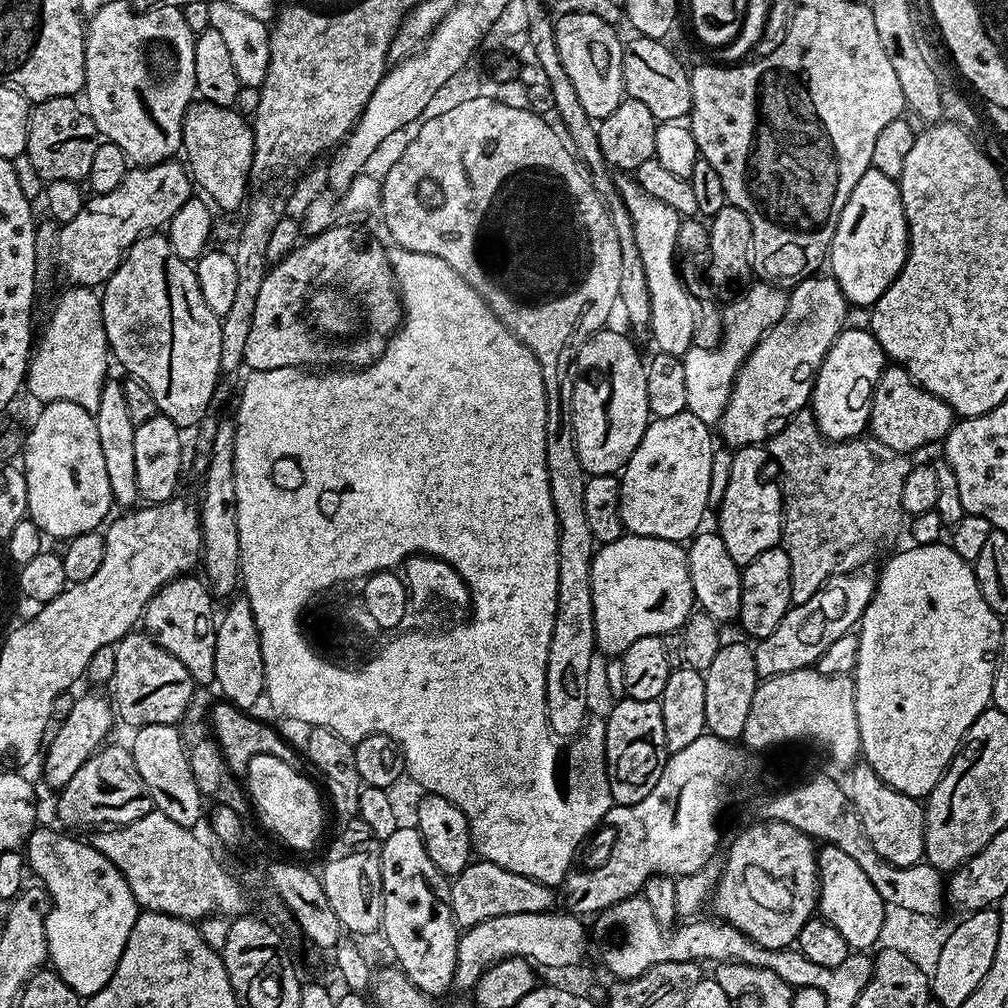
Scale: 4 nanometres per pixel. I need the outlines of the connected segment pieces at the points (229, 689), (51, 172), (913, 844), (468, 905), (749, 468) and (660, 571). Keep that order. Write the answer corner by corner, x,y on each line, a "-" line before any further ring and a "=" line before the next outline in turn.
232,598
227,601
228,609
219,617
214,642
214,681
219,695
229,704
245,710
255,709
255,704
262,700
264,690
264,667
262,666
262,646
258,638
258,626
254,622
254,614
250,610
250,602
246,598
=
70,96
46,98
31,105
28,113
28,137
26,161
41,176
41,181
87,181
90,165
94,162
94,150
102,143
96,123
82,107
79,99
=
857,762
847,773
848,797
856,808
858,818
866,830
866,838
878,850
888,864
894,866
914,866
924,860
924,809
925,805
917,797
907,796
894,790
869,764
=
473,859
450,880
450,910
461,929
467,930
486,918
502,918
502,914
538,914
557,907
558,892
551,884
514,874
489,860
=
747,444
744,448
732,452
730,482
726,482
726,494
721,498
720,525
718,531
730,558
741,566
754,562
762,550
770,550
781,543
784,531
784,497
779,483
771,484
760,475
764,472
764,463
769,463
767,447
759,444
=
625,534
614,542
599,545
592,557
590,582
594,598
596,646
601,653
605,652
605,657
608,658
623,657
624,651
634,646
638,638
647,636
663,638
667,632
683,629
684,623
694,611
688,554
685,545
674,540

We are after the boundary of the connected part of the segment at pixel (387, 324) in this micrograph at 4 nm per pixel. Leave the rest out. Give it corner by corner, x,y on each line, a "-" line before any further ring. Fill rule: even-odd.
341,222
326,229
324,233
305,239
301,243
293,252
286,253
277,264
275,261
262,278
262,286
258,290
258,303
254,305
254,323
250,325
250,335
246,338
245,365
254,372
258,370
278,370
279,368
309,368
312,370
359,370
367,368
368,365
374,363
384,353
388,345
388,339
396,333
396,329
400,327
402,319
400,298
392,278
392,268
388,265
388,253
385,245
380,245
370,233
363,232
360,228
347,228
-
318,294
326,294
326,302
334,302
336,304
336,306
330,308
332,316
348,316
348,324
346,324
344,330
328,330
328,328
322,328
318,324
318,320
314,318
314,310
312,310
314,298

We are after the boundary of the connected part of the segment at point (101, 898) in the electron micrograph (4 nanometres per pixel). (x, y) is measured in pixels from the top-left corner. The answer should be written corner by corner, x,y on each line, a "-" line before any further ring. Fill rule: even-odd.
37,827
26,841
26,864
36,871
39,883
48,892
50,907
46,918
46,942
48,943
48,960
51,971
57,972
82,998
98,994
106,982
118,970
118,958
122,958
122,950
126,946
126,938
130,938
130,930
134,930
134,922
138,915
138,905
126,878
91,843
75,840
72,836
63,836
52,828

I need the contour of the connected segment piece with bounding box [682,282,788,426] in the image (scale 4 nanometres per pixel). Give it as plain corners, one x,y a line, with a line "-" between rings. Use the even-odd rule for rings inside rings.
772,282
749,283
724,312
724,337
720,345
717,348
700,349
693,346
684,353
687,411
702,418
702,422
709,426
719,425
732,393
732,381
744,365
744,359
751,354
752,347
782,318
788,305
788,292
780,288
783,287

